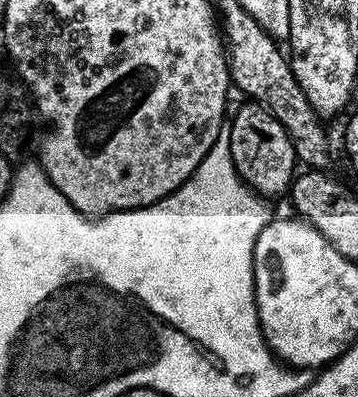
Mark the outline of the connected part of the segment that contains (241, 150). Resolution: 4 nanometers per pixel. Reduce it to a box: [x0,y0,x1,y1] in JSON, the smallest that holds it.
[226,101,297,201]

